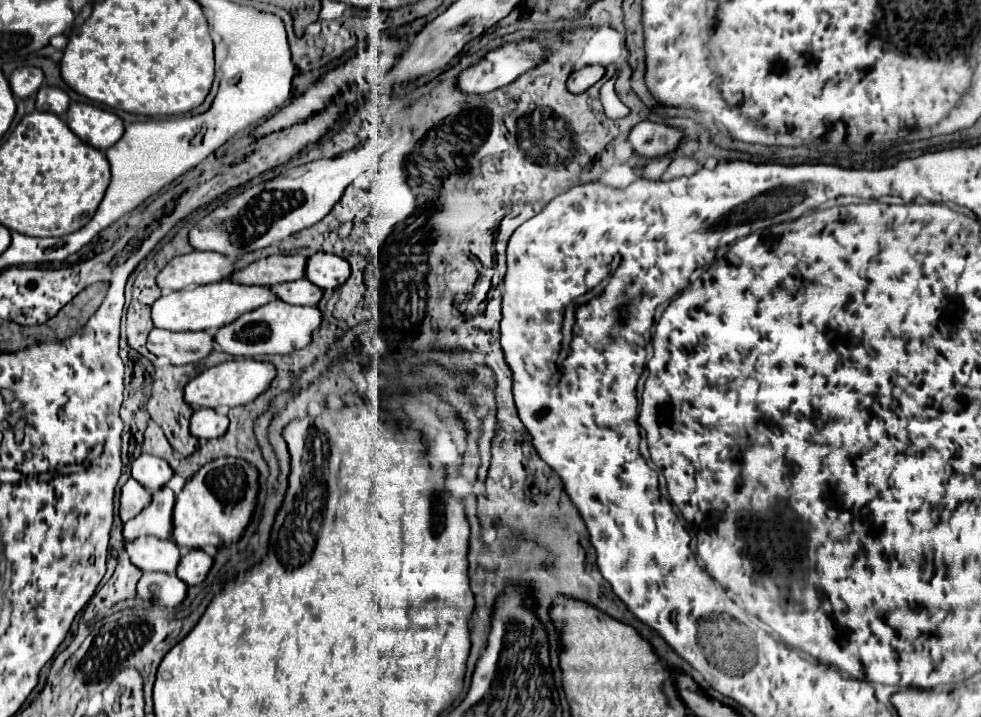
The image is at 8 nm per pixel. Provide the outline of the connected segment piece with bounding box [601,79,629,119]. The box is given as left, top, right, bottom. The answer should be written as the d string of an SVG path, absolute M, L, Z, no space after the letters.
M609 79L609 81L601 87L601 103L603 103L603 107L605 107L607 117L611 117L611 119L619 119L619 117L629 115L629 107L623 105L623 103L615 97L613 83L615 83L615 79Z

